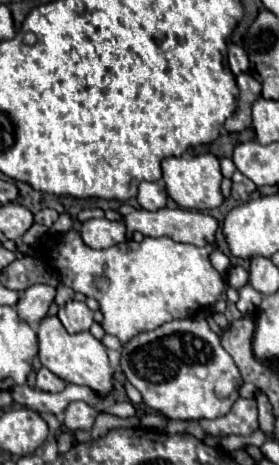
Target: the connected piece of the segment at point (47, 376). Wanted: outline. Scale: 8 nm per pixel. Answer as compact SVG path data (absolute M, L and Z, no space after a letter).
M40 368L36 372L36 388L46 392L62 392L66 388L66 382L60 380L56 374L52 374L48 368Z

